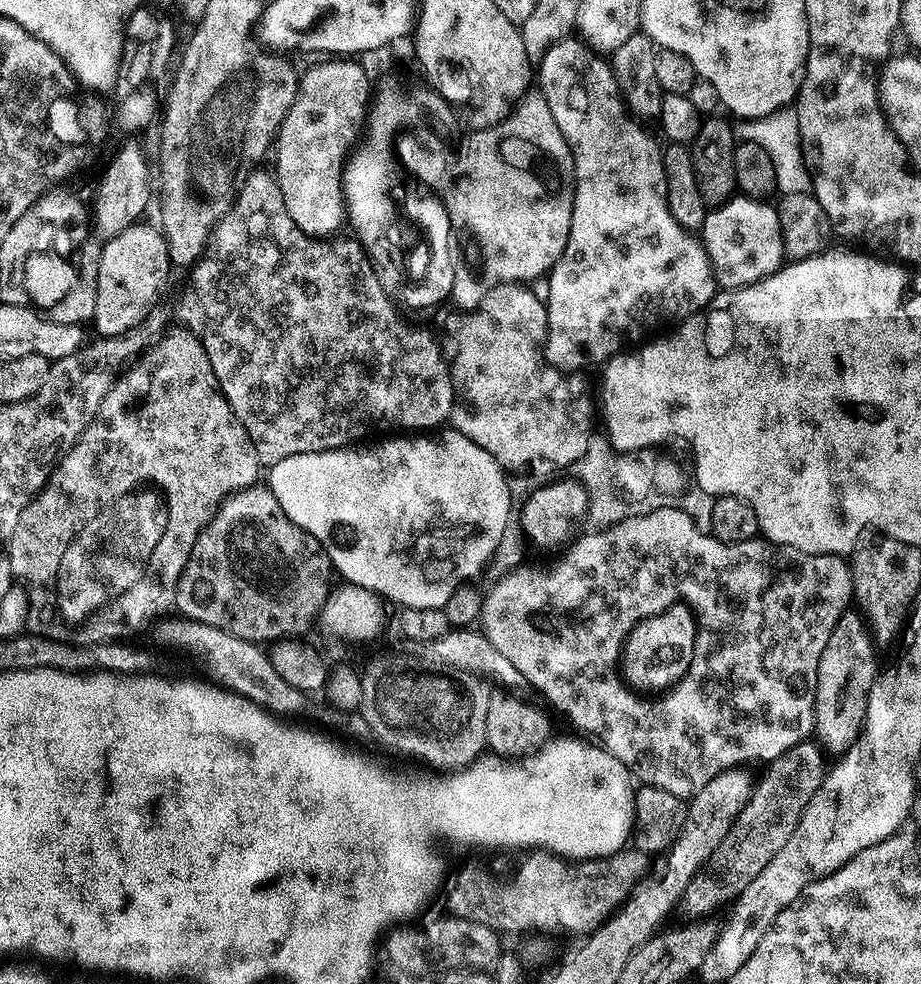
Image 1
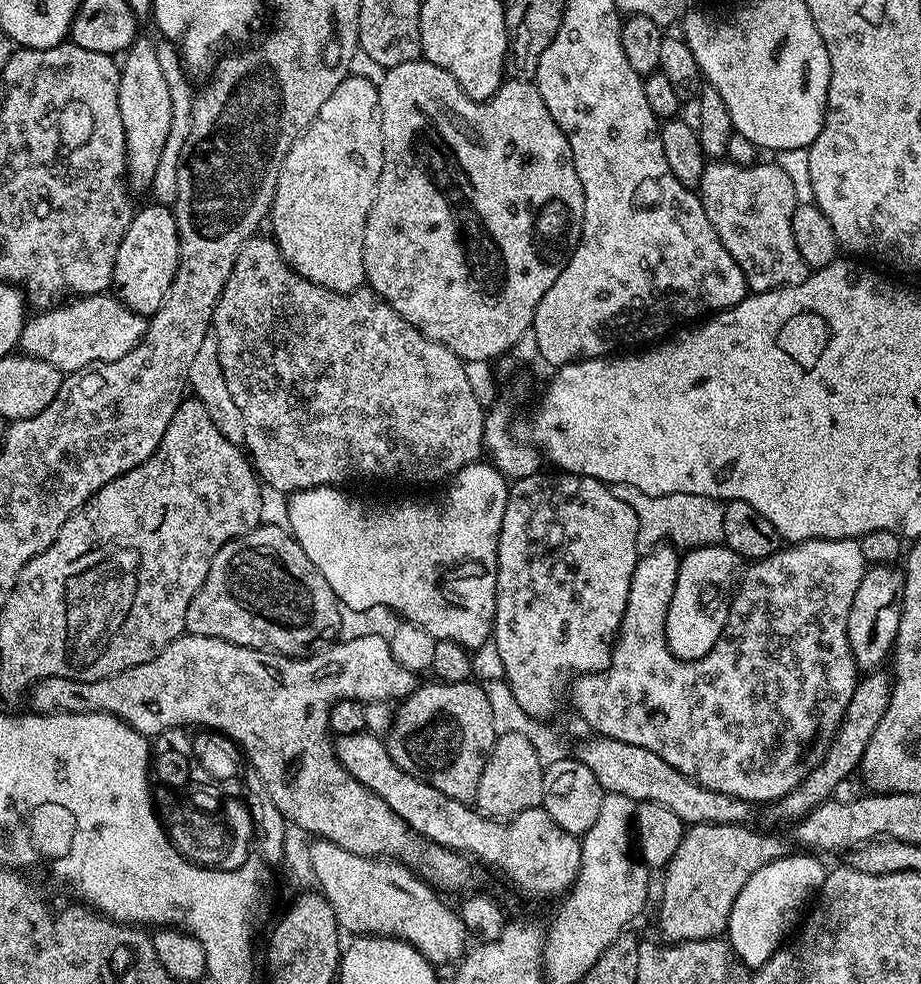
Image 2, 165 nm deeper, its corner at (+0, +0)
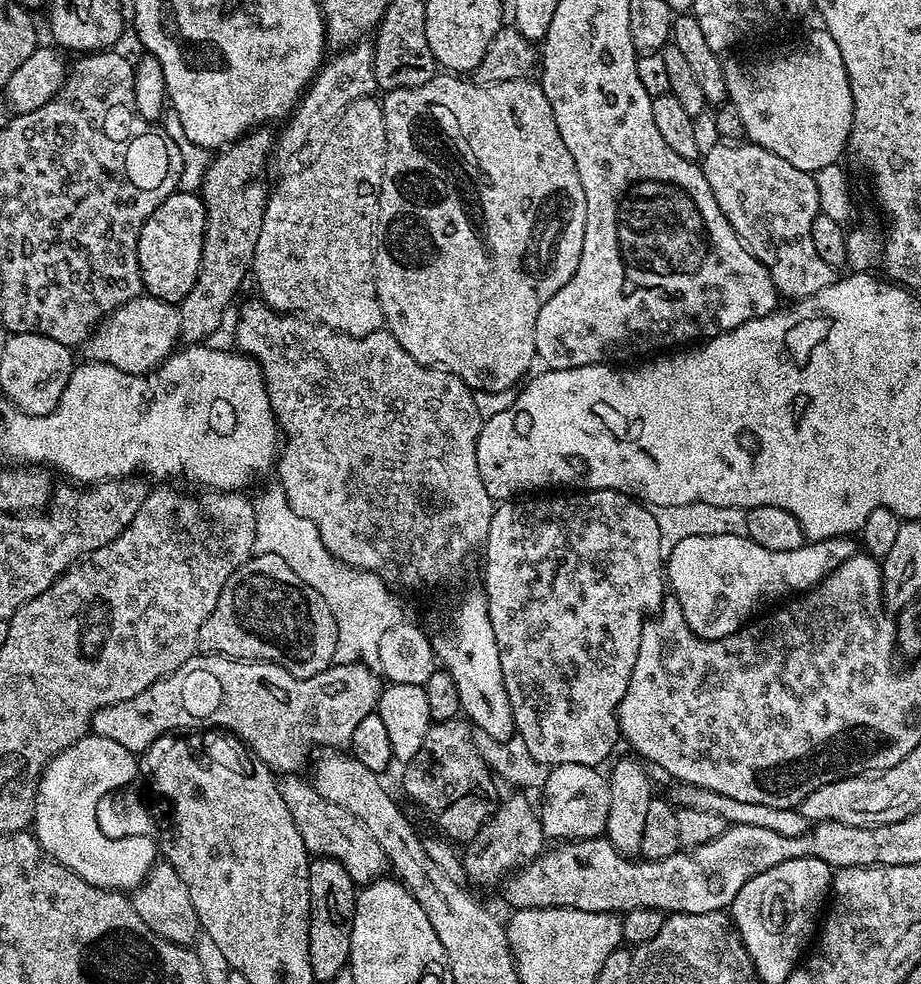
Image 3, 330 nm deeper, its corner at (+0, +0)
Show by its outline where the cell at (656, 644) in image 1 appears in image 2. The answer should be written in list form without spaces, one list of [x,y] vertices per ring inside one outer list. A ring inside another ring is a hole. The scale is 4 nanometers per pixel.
[[[723,546],[693,547],[683,553],[680,573],[676,579],[674,594],[670,598],[670,606],[666,610],[664,623],[664,637],[668,649],[680,660],[702,658],[711,650],[714,642],[718,642],[728,621],[728,611],[734,595],[734,581],[741,564],[740,557]]]

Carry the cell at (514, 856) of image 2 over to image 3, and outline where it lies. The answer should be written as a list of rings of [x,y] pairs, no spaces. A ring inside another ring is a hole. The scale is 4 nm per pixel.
[[[735,824],[727,827],[717,839],[703,841],[689,850],[677,850],[675,854],[658,860],[624,858],[625,855],[616,849],[606,836],[568,840],[555,846],[558,847],[547,849],[525,863],[507,881],[509,882],[508,900],[512,903],[513,909],[574,908],[582,911],[615,913],[636,907],[649,907],[670,914],[695,910],[722,910],[732,904],[738,890],[758,873],[772,869],[774,865],[784,861],[816,856],[816,833],[809,829],[800,837],[788,838],[774,830]]]

